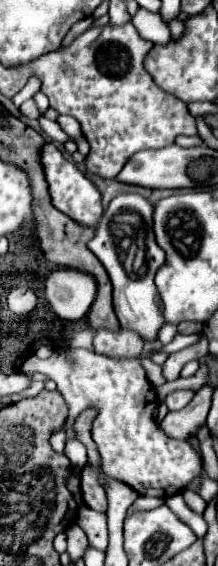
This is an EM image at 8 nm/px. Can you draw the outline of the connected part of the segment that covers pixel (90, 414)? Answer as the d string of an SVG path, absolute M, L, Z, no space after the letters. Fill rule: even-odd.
M91 407L91 409L85 409L73 423L73 431L75 431L75 437L87 447L87 455L89 455L89 463L97 469L99 465L99 453L95 449L95 443L91 439L91 425L93 425L93 419L95 419L97 411Z

